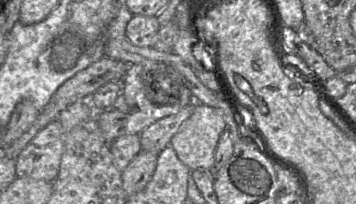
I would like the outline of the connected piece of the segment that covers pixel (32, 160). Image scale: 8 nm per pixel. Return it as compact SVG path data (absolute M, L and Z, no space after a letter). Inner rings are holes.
M53 120L41 129L17 156L16 176L53 182L63 154L63 128Z

